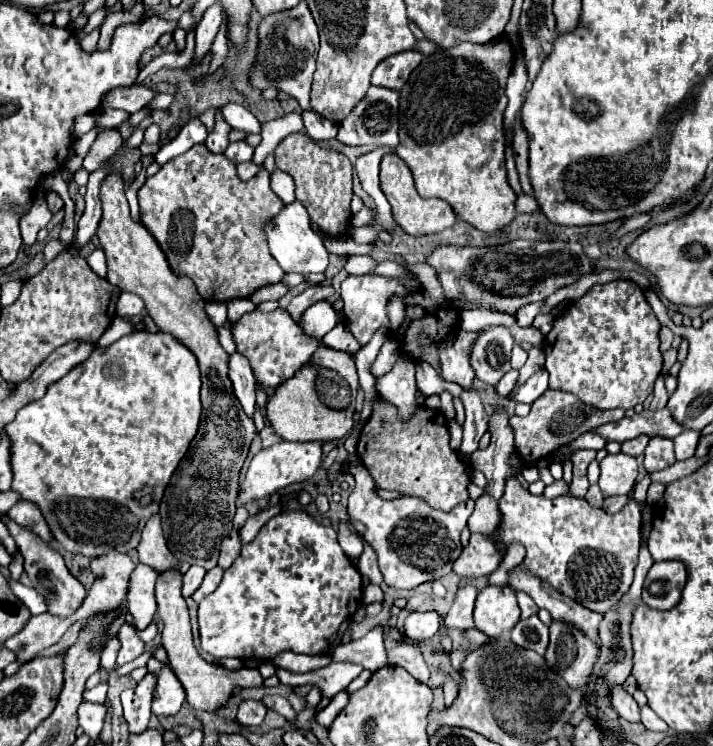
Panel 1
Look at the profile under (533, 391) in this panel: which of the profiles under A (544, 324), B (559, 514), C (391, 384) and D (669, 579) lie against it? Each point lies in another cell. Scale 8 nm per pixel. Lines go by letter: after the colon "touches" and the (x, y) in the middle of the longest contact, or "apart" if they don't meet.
A: apart
B: apart
C: apart
D: apart

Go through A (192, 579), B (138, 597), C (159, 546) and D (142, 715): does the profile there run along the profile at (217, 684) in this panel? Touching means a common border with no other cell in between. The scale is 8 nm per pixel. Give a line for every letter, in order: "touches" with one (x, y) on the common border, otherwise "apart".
A: touches (181, 586)
B: touches (154, 597)
C: touches (172, 567)
D: apart

